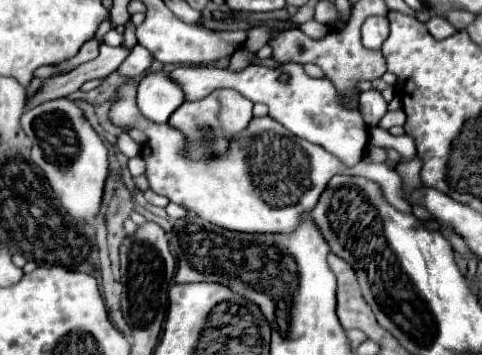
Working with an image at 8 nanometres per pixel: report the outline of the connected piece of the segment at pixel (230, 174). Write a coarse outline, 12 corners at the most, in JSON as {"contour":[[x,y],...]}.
{"contour":[[136,84],[110,118],[138,128],[150,190],[214,226],[290,234],[348,166],[270,116],[226,158],[190,162]]}

